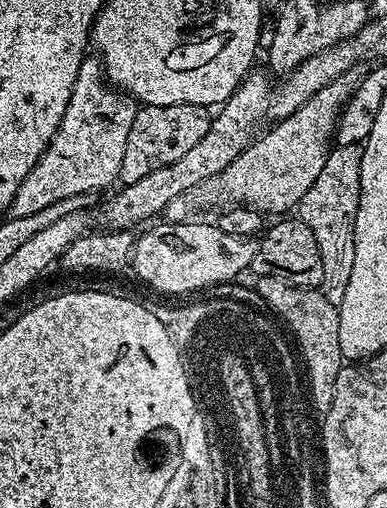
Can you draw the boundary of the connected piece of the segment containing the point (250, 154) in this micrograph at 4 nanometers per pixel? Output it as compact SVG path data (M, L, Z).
M360 67L352 68L347 70L347 74L335 78L335 82L323 86L323 90L319 90L319 94L311 94L311 98L307 98L307 102L303 106L299 106L299 110L295 110L295 114L291 114L285 120L277 121L264 134L258 135L253 143L243 150L243 154L239 158L235 158L235 162L231 162L231 166L227 166L227 170L223 170L215 178L211 178L206 184L201 185L200 188L171 201L165 207L164 219L170 224L180 224L186 218L192 217L189 215L200 204L232 206L238 202L249 208L258 208L263 214L270 214L269 212L292 213L289 211L292 208L294 211L300 205L303 194L307 194L307 190L311 190L315 178L319 178L320 172L323 171L323 162L327 162L331 145L335 140L337 120L341 116L341 111L345 109L345 103L349 101L351 94L359 86L362 75Z

